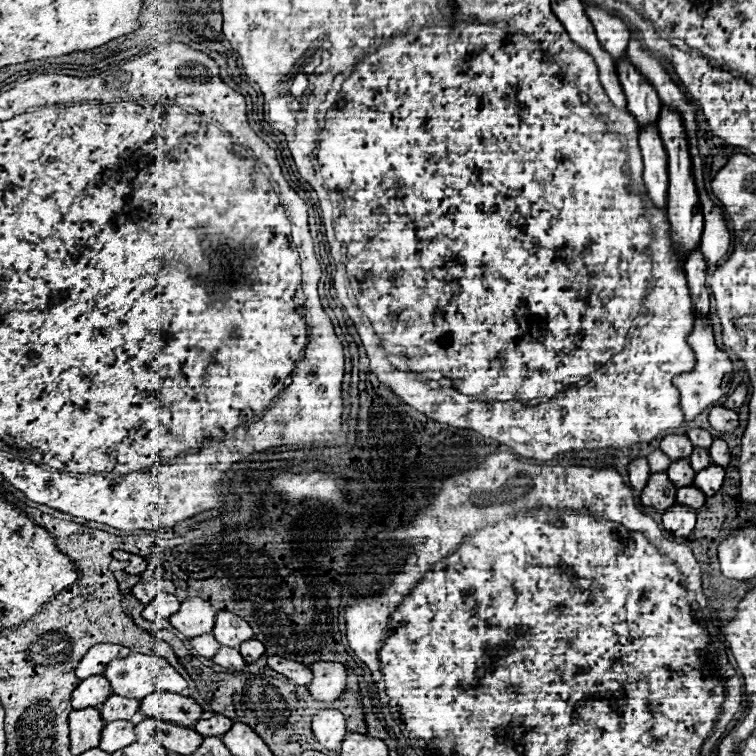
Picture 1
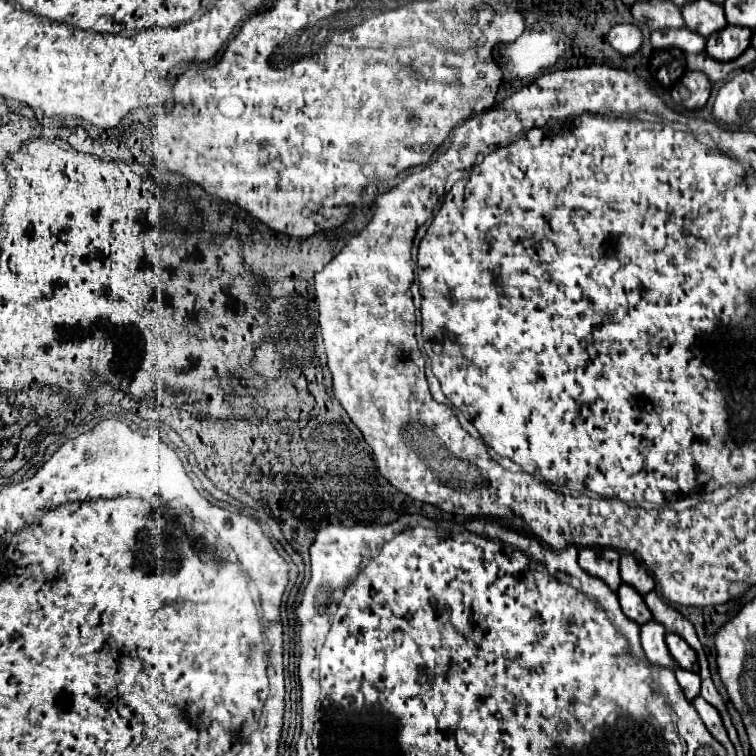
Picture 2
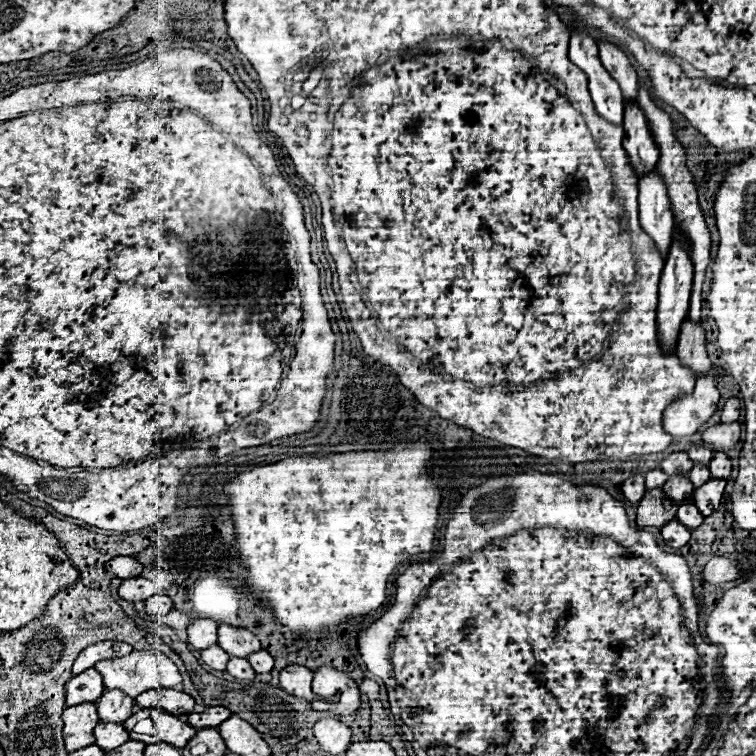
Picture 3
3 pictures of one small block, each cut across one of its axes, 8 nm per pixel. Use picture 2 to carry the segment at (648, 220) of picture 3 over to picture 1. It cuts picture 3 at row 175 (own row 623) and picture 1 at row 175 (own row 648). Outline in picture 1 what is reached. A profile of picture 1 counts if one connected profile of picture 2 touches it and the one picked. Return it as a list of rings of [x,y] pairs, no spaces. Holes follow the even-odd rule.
[[[652,124],[652,128],[640,128],[640,150],[644,156],[644,182],[648,196],[658,208],[664,208],[668,198],[668,154],[664,152],[656,124]]]

